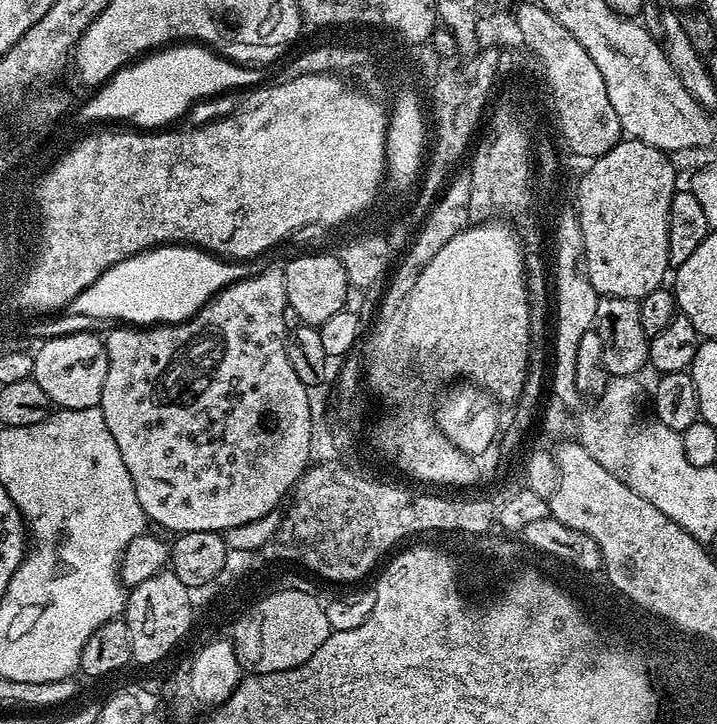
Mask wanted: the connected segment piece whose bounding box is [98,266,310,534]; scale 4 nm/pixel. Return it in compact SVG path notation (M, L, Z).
M273 266L265 273L246 277L221 289L191 319L181 323L165 323L163 326L148 326L143 330L136 326L116 326L113 327L116 329L112 328L107 333L104 340L104 348L108 352L106 386L102 386L102 398L98 407L106 418L106 426L110 434L114 434L114 442L118 442L118 454L122 454L122 462L126 462L126 470L130 470L130 478L134 482L138 502L142 506L145 517L151 523L153 520L158 527L165 528L166 531L172 532L171 534L179 534L202 530L202 522L226 522L226 520L210 520L210 506L212 506L212 512L216 506L220 506L220 510L226 510L222 508L226 504L220 504L222 502L220 494L226 484L224 482L226 462L232 460L230 452L258 452L258 450L266 450L264 446L278 444L278 436L284 436L284 412L310 410L309 389L305 388L302 378L294 374L294 366L290 366L288 357L288 340L284 326L284 315L288 308L285 298L284 269Z

